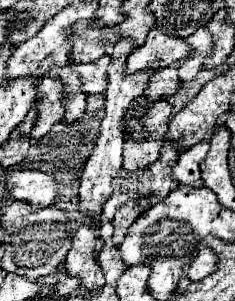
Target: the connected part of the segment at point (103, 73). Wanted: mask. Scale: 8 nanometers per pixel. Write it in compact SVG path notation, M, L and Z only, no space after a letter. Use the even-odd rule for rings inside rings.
M104 55L96 62L90 64L76 64L76 72L82 78L82 92L86 94L102 94L108 86L108 65L112 61L110 55Z

